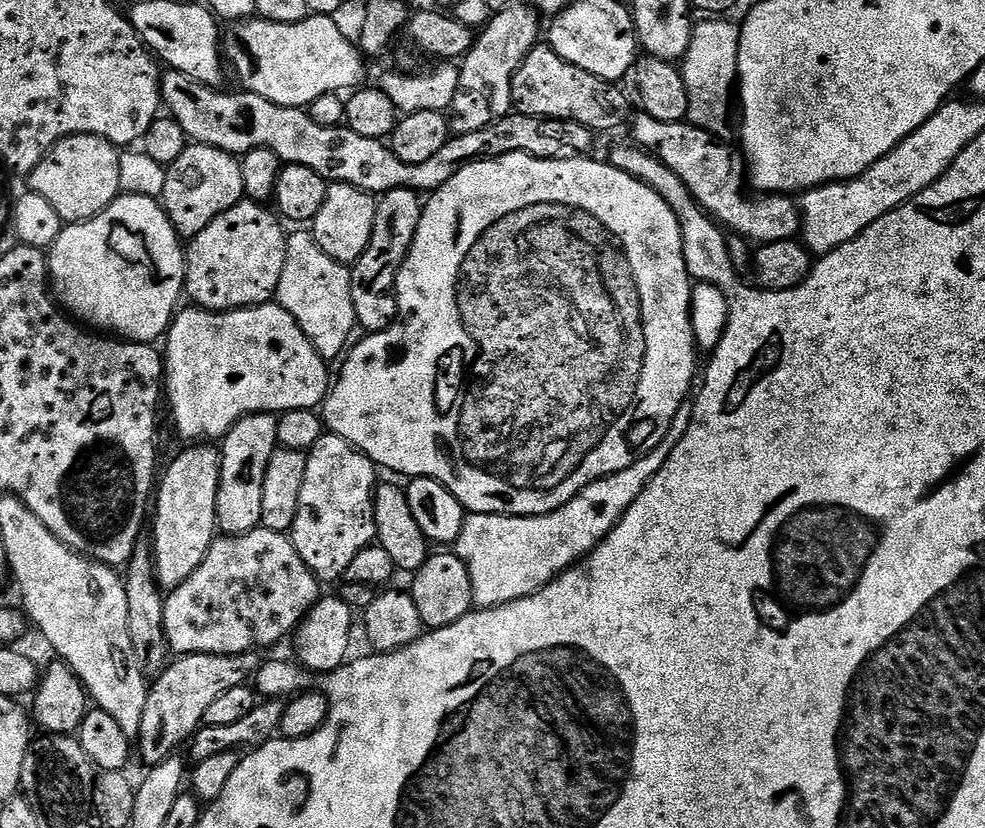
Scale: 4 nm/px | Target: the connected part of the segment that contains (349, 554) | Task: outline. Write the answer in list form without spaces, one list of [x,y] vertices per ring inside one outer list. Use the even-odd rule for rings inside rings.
[[[331,434],[314,442],[307,454],[306,478],[302,478],[302,494],[298,497],[298,514],[290,539],[317,580],[339,581],[346,574],[346,566],[376,539],[372,498],[378,487],[378,468],[353,444]]]

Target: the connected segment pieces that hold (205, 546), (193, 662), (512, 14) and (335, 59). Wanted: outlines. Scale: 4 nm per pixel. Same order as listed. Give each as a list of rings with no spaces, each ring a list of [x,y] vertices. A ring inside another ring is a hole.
[[[188,446],[177,460],[168,464],[168,469],[163,469],[158,480],[158,487],[154,492],[154,515],[150,520],[150,543],[152,557],[156,563],[156,580],[161,589],[171,590],[182,586],[198,566],[202,566],[202,558],[206,558],[206,550],[210,550],[213,540],[218,535],[216,526],[216,503],[220,489],[220,453],[212,446]]]
[[[255,651],[239,652],[233,656],[222,654],[190,654],[173,659],[167,670],[151,681],[146,698],[146,710],[142,710],[142,726],[138,728],[138,734],[134,737],[138,756],[145,760],[145,765],[161,764],[177,755],[180,747],[187,745],[192,737],[200,731],[204,724],[206,709],[214,703],[218,694],[226,694],[226,690],[234,690],[234,686],[248,684],[255,677],[257,668],[262,660]]]
[[[514,2],[509,8],[504,8],[501,12],[493,12],[488,18],[488,23],[479,29],[476,40],[472,44],[472,49],[459,61],[460,88],[454,94],[454,100],[450,109],[450,128],[457,136],[462,134],[474,134],[474,130],[482,130],[494,122],[498,122],[502,117],[513,111],[512,106],[512,79],[514,74],[522,66],[526,54],[537,47],[539,38],[542,36],[541,17],[536,9],[529,8],[527,3]]]
[[[309,15],[308,19],[298,22],[297,24],[279,24],[278,22],[270,22],[269,20],[261,20],[259,18],[249,18],[231,25],[232,28],[223,33],[222,36],[222,56],[225,61],[232,63],[232,68],[236,71],[236,76],[240,79],[239,87],[245,92],[253,92],[262,98],[266,98],[270,102],[274,102],[278,106],[290,106],[291,108],[307,109],[308,105],[313,104],[318,98],[322,98],[331,92],[343,93],[343,88],[347,90],[355,89],[357,86],[363,85],[364,80],[364,63],[365,57],[362,55],[359,47],[355,43],[348,41],[348,36],[342,29],[336,25],[337,21],[331,16],[313,16]]]

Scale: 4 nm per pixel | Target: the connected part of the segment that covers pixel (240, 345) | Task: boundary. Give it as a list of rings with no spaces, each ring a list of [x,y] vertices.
[[[125,194],[117,196],[114,203],[106,206],[106,210],[102,210],[102,214],[98,214],[92,220],[84,220],[81,224],[70,224],[61,227],[58,238],[53,242],[50,251],[47,253],[47,258],[50,288],[54,293],[55,299],[62,305],[63,311],[75,317],[81,325],[87,326],[92,330],[99,330],[104,334],[111,334],[116,338],[123,338],[134,344],[151,345],[155,345],[157,343],[156,339],[169,327],[168,341],[165,342],[164,348],[162,347],[162,359],[164,362],[162,392],[166,397],[166,408],[168,404],[169,410],[172,411],[172,424],[176,427],[177,434],[182,439],[188,440],[184,442],[219,441],[244,416],[279,414],[290,410],[306,410],[307,408],[316,410],[323,405],[324,398],[330,391],[330,376],[328,380],[329,361],[320,357],[318,350],[314,350],[310,338],[306,338],[306,334],[302,334],[302,330],[294,322],[294,318],[290,318],[290,314],[286,314],[286,310],[282,310],[280,304],[275,302],[256,304],[252,308],[236,308],[233,312],[208,312],[204,308],[188,306],[185,312],[177,314],[176,321],[172,324],[172,315],[176,312],[176,303],[179,302],[180,296],[182,300],[185,295],[184,266],[186,263],[186,248],[182,243],[181,237],[176,235],[170,218],[164,213],[163,207],[155,199]]]

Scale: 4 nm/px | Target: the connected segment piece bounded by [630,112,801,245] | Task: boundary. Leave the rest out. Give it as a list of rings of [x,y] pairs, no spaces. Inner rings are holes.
[[[645,112],[631,117],[631,128],[633,136],[631,139],[635,147],[644,149],[651,156],[657,156],[666,166],[670,166],[670,170],[674,170],[674,174],[678,174],[678,178],[686,182],[697,204],[712,217],[716,224],[723,226],[731,235],[743,237],[748,242],[756,240],[757,245],[794,240],[800,236],[800,210],[797,201],[791,195],[751,194],[752,196],[743,196],[740,193],[740,168],[736,165],[731,150],[726,145],[720,144],[721,137],[717,133],[707,132],[704,128],[687,122],[658,122]]]

